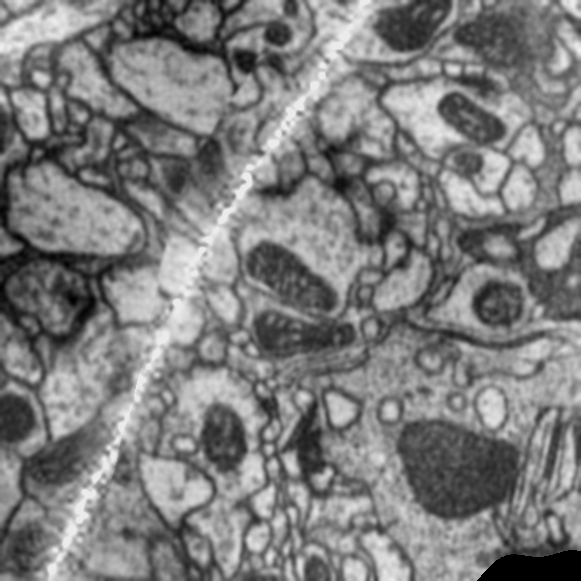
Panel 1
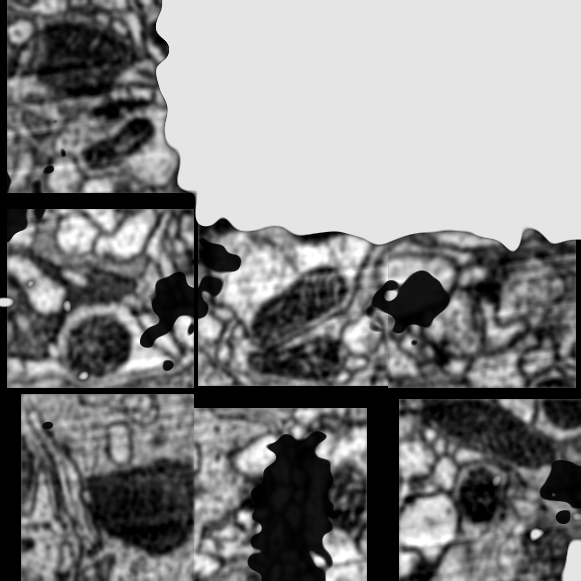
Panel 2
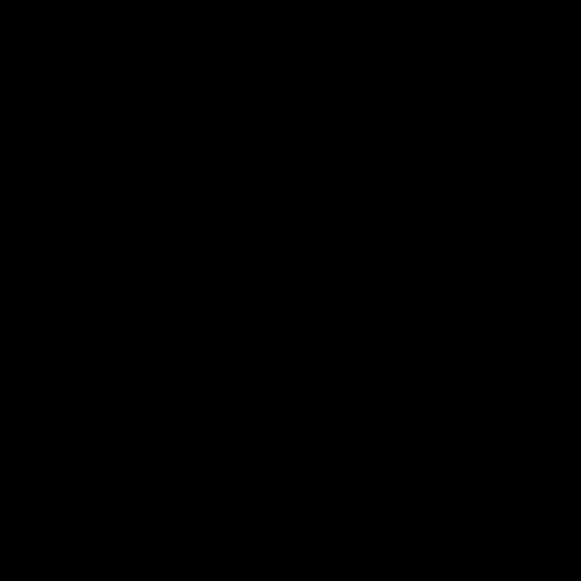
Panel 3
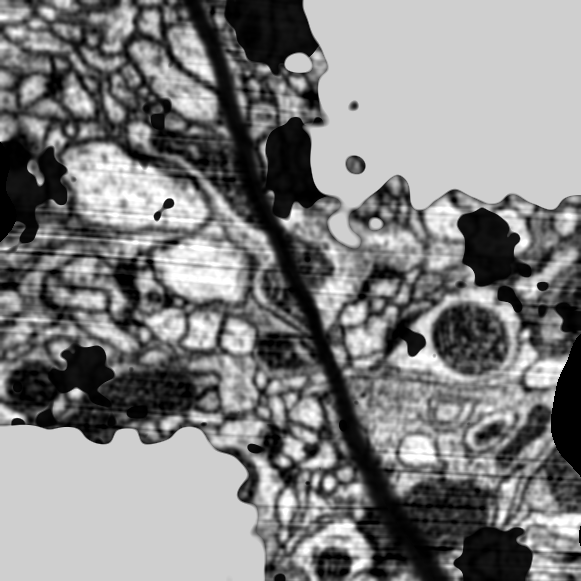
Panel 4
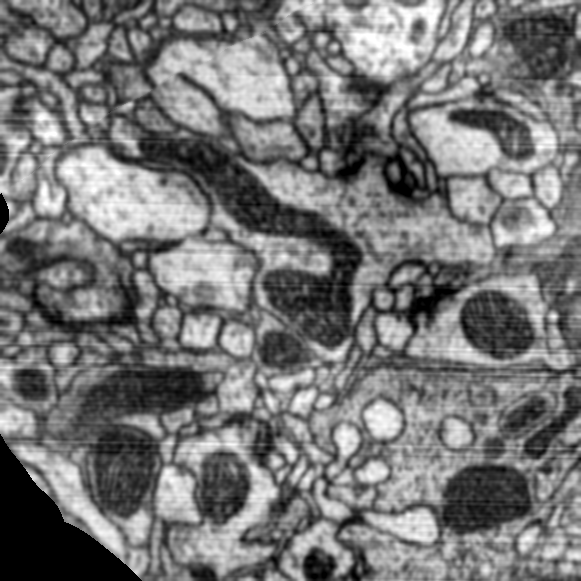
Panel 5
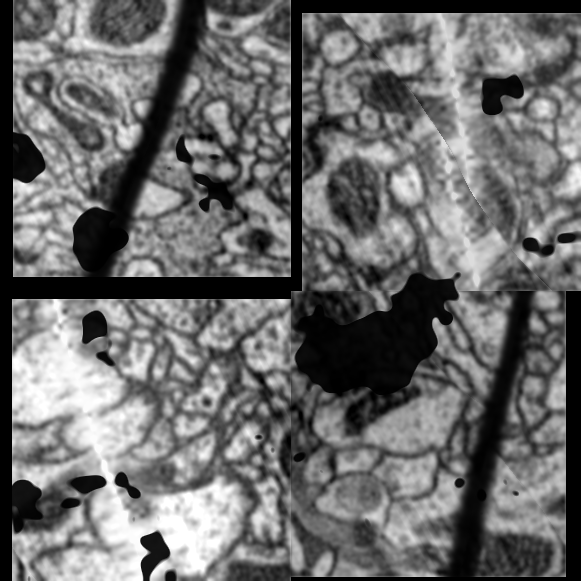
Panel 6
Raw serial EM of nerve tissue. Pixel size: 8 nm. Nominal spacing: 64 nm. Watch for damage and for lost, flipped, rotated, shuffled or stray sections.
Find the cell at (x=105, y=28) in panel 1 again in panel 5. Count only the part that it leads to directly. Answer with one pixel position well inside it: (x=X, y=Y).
(x=117, y=47)

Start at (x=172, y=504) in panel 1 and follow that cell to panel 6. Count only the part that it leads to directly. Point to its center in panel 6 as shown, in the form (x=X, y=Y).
(x=405, y=187)

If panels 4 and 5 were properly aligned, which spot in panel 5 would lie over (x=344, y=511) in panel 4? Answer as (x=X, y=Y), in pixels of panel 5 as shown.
(x=327, y=517)

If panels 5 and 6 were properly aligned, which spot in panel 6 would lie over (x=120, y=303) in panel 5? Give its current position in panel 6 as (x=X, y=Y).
(x=487, y=52)

